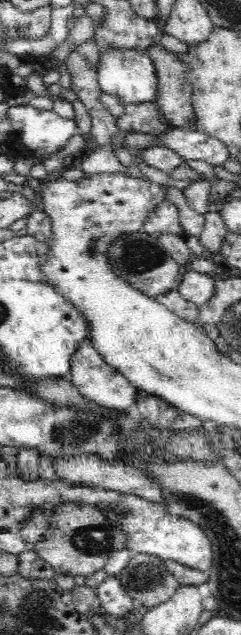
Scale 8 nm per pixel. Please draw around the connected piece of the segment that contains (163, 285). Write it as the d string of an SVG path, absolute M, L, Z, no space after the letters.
M144 230L133 234L121 234L119 238L115 238L115 242L107 250L107 257L115 274L147 296L158 297L171 291L177 286L181 277L177 262L165 252L157 237Z

